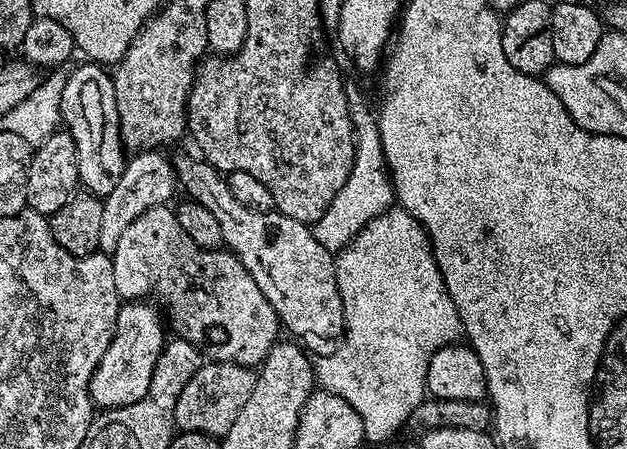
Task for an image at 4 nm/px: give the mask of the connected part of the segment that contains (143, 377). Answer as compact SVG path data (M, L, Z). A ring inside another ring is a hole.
M126 302L119 307L118 330L90 383L90 397L99 409L121 408L123 404L131 404L146 396L156 362L168 340L168 336L162 333L162 324L164 328L159 309L157 312L149 308L146 302Z

